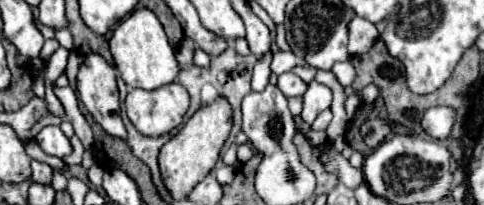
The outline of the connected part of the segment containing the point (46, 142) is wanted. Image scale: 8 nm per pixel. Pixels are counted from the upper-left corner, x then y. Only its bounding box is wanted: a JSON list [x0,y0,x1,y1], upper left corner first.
[36,126,72,158]

